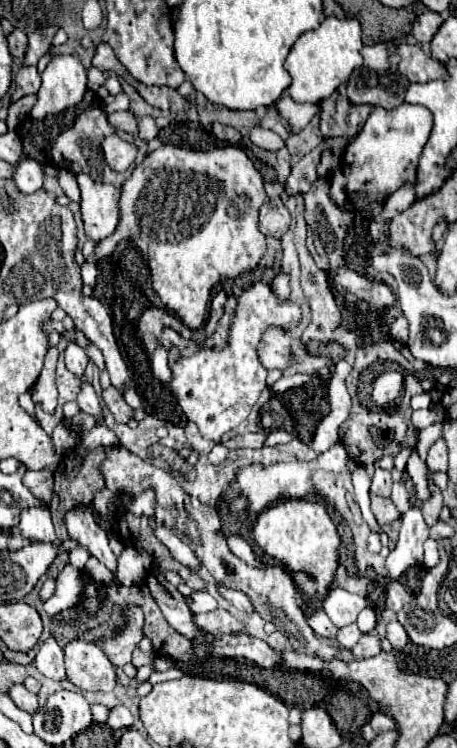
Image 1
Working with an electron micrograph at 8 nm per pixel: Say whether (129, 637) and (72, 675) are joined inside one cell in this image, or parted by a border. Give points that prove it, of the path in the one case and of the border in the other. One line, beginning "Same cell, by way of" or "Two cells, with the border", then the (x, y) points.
Two cells, with the border (97, 644), (105, 652), (105, 655), (107, 655), (109, 661), (111, 661), (111, 663), (116, 668)

